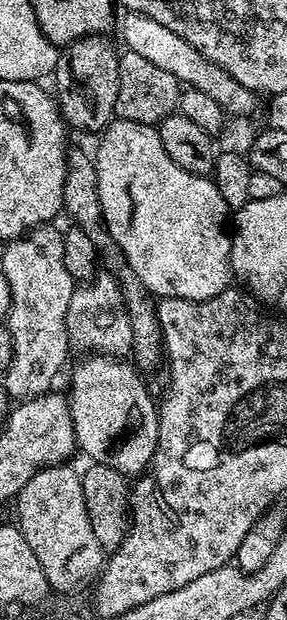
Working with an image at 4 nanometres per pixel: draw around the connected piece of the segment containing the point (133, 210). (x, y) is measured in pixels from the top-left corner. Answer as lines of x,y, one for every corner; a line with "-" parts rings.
115,119
99,138
99,150
94,150
93,156
103,223
148,293
159,299
176,297
186,301
204,301
224,293
233,281
229,221
227,225
229,210
214,180
179,167
166,154
154,125

